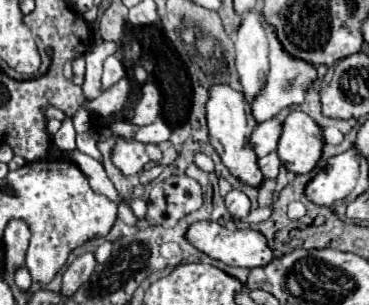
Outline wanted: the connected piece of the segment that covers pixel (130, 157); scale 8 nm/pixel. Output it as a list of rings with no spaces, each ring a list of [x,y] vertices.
[[[115,136],[113,164],[123,176],[135,176],[143,172],[143,166],[147,166],[149,162],[159,162],[161,158],[163,152],[155,144],[141,144],[123,136]]]

